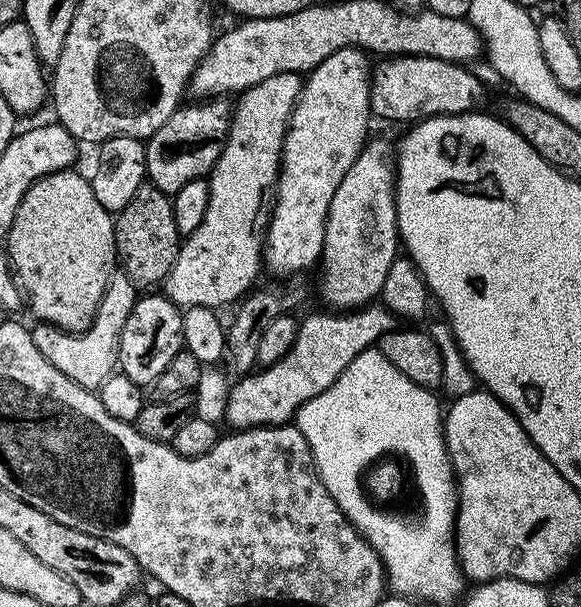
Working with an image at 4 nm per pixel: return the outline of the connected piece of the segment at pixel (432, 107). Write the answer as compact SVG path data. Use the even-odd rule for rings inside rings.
M399 55L388 58L373 67L370 81L370 110L378 119L410 124L424 118L442 114L465 114L473 111L484 94L484 86L479 78L472 74L469 67L457 62L440 60L438 57L420 57L418 55Z

